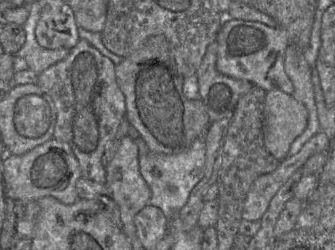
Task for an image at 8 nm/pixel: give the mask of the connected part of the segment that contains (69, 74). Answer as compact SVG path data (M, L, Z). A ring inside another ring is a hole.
M80 39L70 50L68 57L51 65L38 75L37 84L47 92L56 107L57 119L52 138L69 145L75 155L81 176L104 184L106 179L102 156L109 142L116 139L119 125L126 116L125 98L121 92L115 74L116 65L87 40Z

